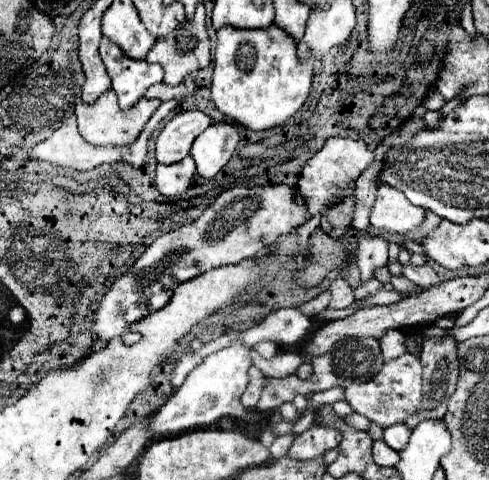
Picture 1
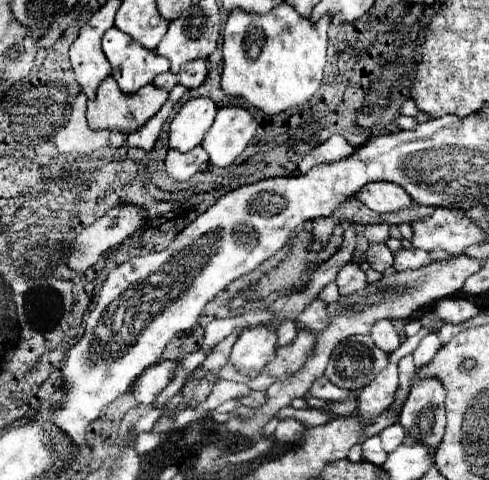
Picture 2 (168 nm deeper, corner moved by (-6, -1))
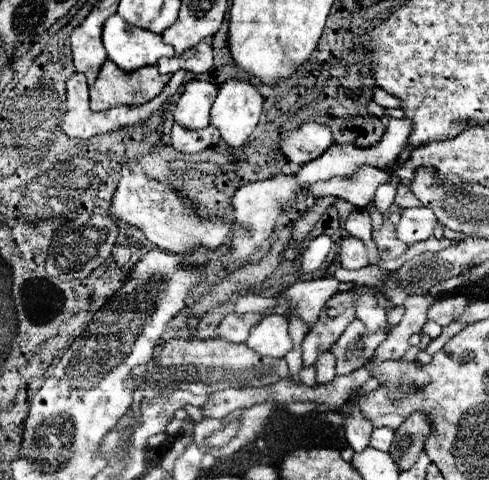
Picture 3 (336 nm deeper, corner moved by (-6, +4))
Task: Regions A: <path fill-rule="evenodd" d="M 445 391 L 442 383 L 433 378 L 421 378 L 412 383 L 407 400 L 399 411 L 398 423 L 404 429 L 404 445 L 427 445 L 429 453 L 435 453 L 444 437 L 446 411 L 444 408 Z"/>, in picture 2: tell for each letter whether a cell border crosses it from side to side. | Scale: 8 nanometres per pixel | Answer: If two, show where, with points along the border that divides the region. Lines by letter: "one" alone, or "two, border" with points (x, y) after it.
A: one

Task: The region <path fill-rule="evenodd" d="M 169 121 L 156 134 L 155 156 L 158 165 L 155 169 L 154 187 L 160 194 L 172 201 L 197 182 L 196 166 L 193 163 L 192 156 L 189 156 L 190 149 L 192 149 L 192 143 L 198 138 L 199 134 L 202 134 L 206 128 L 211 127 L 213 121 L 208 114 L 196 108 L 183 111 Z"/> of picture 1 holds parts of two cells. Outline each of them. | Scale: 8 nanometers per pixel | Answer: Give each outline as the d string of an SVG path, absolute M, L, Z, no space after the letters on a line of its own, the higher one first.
M189 109L174 116L155 140L155 156L159 164L176 164L188 156L192 143L206 128L213 125L212 118L199 109Z
M185 156L176 164L159 164L155 169L154 187L168 200L176 200L179 194L197 182L196 166L192 156Z

